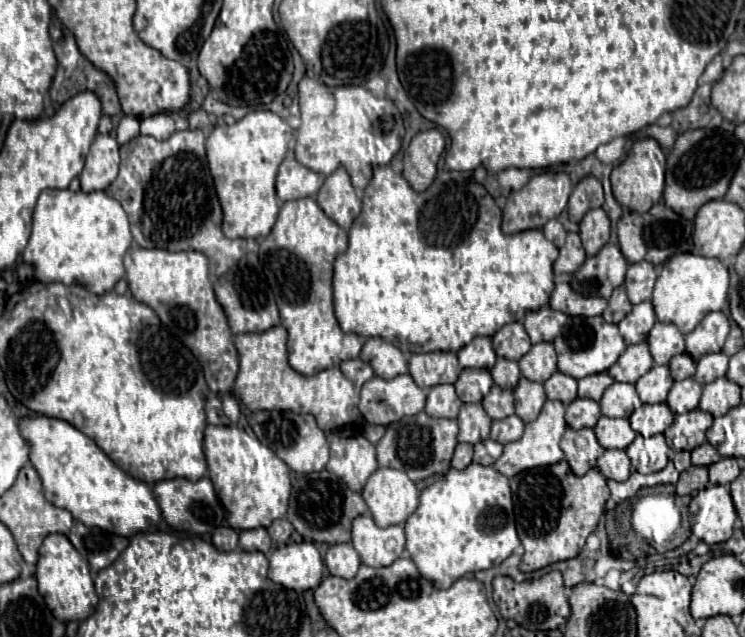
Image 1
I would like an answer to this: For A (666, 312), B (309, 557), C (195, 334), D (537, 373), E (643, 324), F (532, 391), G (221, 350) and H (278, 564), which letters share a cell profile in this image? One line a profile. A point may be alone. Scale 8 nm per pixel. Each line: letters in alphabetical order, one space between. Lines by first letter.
A
B H
C G
D
E
F

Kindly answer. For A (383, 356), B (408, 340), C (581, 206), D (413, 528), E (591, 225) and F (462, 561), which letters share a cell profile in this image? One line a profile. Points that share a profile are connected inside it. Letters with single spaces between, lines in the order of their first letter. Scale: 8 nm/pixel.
A
B
C
D F
E

